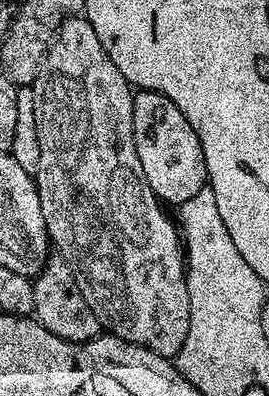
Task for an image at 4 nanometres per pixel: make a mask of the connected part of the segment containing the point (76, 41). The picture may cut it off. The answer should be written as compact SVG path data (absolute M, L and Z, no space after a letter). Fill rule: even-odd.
M85 17L65 19L51 47L43 67L39 70L39 78L35 80L35 112L37 113L37 137L41 141L41 169L33 176L35 185L41 197L41 213L45 213L47 238L53 244L54 250L60 255L75 275L77 285L93 313L97 313L100 324L110 334L121 337L138 347L149 349L158 355L168 357L178 356L181 345L185 345L185 333L189 333L189 289L185 274L185 255L181 250L181 235L176 224L167 220L164 204L153 193L145 173L141 169L141 157L137 157L137 145L133 133L133 88L127 78L109 61L105 49L101 45L97 33L93 33L93 25Z

